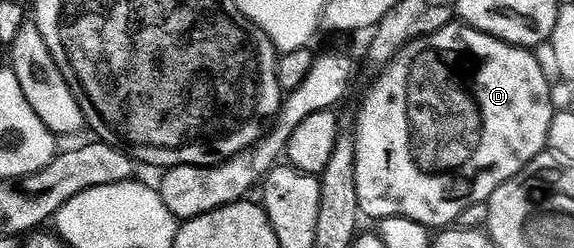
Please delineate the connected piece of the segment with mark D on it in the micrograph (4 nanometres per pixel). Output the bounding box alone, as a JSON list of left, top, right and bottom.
[355,23,555,231]

